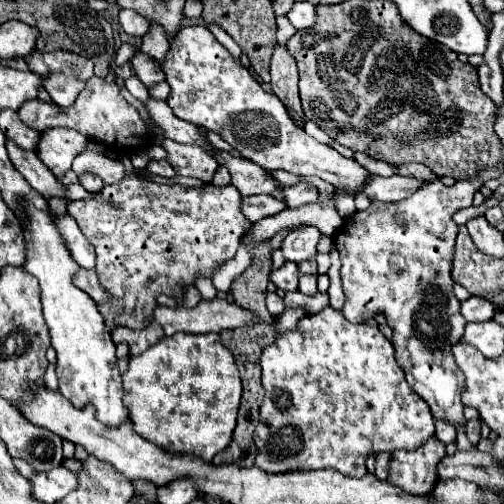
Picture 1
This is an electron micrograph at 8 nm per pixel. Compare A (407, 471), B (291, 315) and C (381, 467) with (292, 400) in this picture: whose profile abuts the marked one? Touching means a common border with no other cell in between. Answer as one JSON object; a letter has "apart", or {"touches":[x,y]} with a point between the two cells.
{"A":{"touches":[415,446]},"B":{"touches":[293,326]},"C":{"touches":[384,451]}}

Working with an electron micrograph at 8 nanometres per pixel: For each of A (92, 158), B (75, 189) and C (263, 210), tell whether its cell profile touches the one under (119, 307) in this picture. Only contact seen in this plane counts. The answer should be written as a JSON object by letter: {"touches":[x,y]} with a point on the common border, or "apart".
{"A":{"touches":[116,181]},"B":{"touches":[87,198]},"C":{"touches":[243,212]}}

